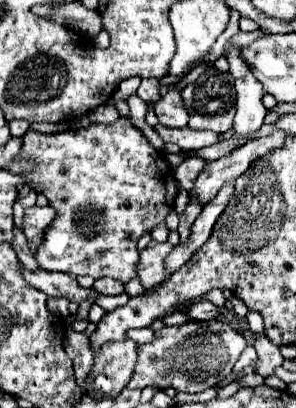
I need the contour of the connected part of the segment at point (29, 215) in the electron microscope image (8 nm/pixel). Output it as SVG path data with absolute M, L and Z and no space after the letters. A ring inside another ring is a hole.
M31 207L31 209L27 209L27 213L23 217L23 233L25 233L29 249L33 253L37 251L37 247L43 239L43 233L49 227L49 223L53 221L53 217L55 217L55 211L51 207Z

